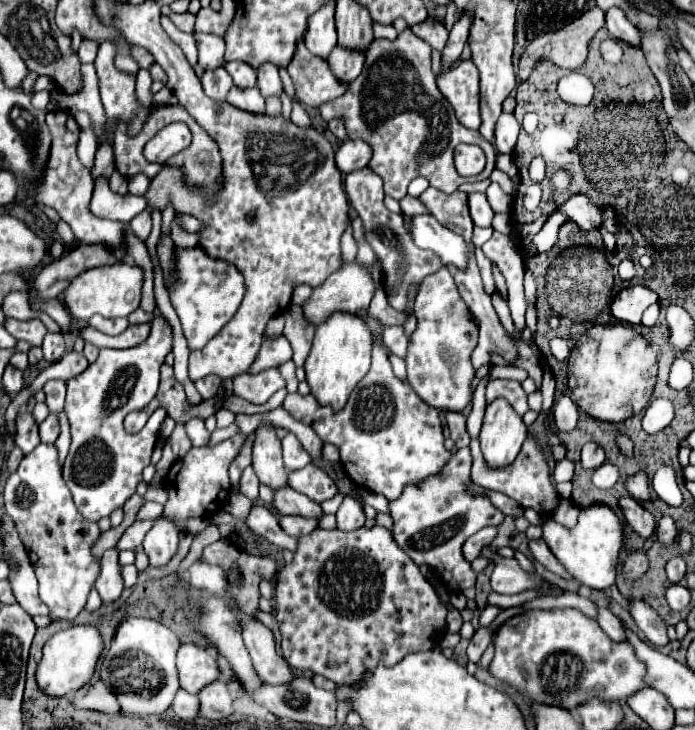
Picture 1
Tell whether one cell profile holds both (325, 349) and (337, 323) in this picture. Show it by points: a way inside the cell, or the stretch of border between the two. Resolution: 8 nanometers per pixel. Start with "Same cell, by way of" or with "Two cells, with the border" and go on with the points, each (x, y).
Same cell, by way of (335, 337)

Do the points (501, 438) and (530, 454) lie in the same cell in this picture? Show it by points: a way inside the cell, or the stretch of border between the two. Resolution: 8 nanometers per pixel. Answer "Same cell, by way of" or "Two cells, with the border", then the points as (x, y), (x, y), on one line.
Two cells, with the border (478, 439), (486, 464), (492, 470), (499, 470), (506, 468), (506, 466), (514, 462), (528, 434)

